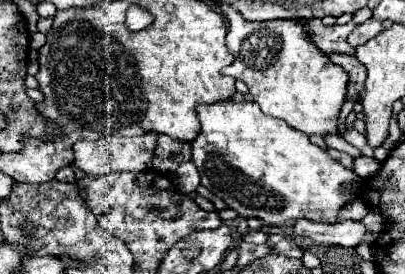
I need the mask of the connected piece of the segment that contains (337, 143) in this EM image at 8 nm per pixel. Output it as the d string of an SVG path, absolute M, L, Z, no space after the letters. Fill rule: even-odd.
M329 133L329 135L325 135L323 139L325 139L325 145L327 145L327 147L333 147L333 149L339 149L339 151L345 151L345 153L349 153L351 157L361 155L359 149L355 149L353 145L349 145L349 143L347 143L343 137L339 137L339 135Z

